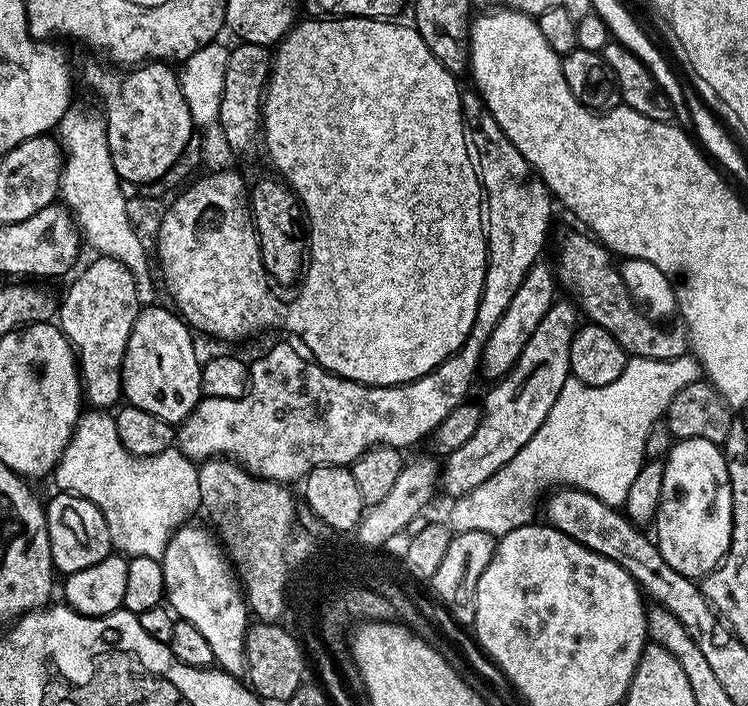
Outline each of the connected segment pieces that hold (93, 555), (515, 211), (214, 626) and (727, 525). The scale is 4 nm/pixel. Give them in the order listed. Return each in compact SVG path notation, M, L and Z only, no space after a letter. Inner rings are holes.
M56 494L52 501L47 501L46 511L52 566L57 573L86 570L86 566L94 566L94 562L102 562L102 558L113 555L114 549L106 518L102 518L102 510L98 510L94 502L81 496Z
M468 90L461 91L460 109L464 115L464 137L468 139L468 159L476 165L478 184L482 189L482 215L486 221L486 235L488 238L488 265L486 266L486 274L484 275L482 294L478 302L478 314L474 318L474 326L470 330L463 348L459 348L450 359L444 360L433 372L428 372L422 378L413 380L410 384L391 384L383 388L377 384L359 384L353 380L346 379L345 376L337 376L335 372L326 371L322 365L317 364L315 360L305 355L299 347L296 349L292 344L276 344L261 360L251 361L250 387L244 395L237 398L237 400L234 398L210 398L209 396L204 396L196 403L192 413L178 425L176 444L189 460L203 462L213 458L231 458L237 464L241 464L243 468L247 468L249 472L254 473L256 476L262 476L265 480L275 480L277 482L296 480L296 482L300 482L303 481L309 472L314 471L315 468L323 464L350 466L359 456L366 454L366 450L377 448L379 444L385 444L391 448L408 450L411 444L419 442L420 436L424 436L424 438L431 437L432 431L440 425L442 418L446 418L446 414L450 414L450 410L454 410L454 406L463 404L469 399L468 391L472 388L472 379L478 376L480 355L486 346L486 338L490 338L490 330L494 330L494 326L498 326L498 318L502 318L502 314L506 314L506 310L510 306L510 301L514 299L514 294L517 292L518 286L522 286L522 278L526 278L530 266L534 266L541 259L540 251L544 248L544 239L547 238L548 227L552 224L552 204L554 205L554 197L548 191L548 187L541 182L536 171L526 162L526 158L522 158L522 154L518 154L518 146L514 146L514 142L510 142L510 138L506 138L502 126L498 126L494 114L490 114L490 110L484 104L484 100L480 97L479 92L475 90L469 90L469 92Z
M189 522L172 533L162 557L166 604L179 619L197 627L202 638L210 642L213 661L219 667L240 674L245 671L244 636L248 632L250 609L228 553L219 539L205 528Z
M706 438L676 440L664 460L662 474L662 498L654 521L654 539L662 558L678 574L693 578L709 576L728 552L732 541L732 487L728 473L728 461L725 460L721 445L706 442Z

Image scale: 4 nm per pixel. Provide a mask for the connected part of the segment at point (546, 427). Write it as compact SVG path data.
M685 354L673 360L651 360L650 358L631 357L628 365L610 382L610 386L586 386L582 382L569 378L566 386L562 386L562 394L558 394L558 402L546 414L546 422L538 426L534 438L498 470L482 486L474 486L464 496L457 496L451 501L452 509L446 517L447 523L456 532L469 532L470 530L482 530L494 537L502 537L510 530L520 528L524 524L533 523L535 512L538 512L538 504L534 498L542 493L548 494L557 486L565 488L577 488L594 494L606 506L620 508L626 502L626 494L630 494L630 485L638 470L645 462L646 436L654 422L661 419L667 413L672 397L671 392L682 390L682 386L690 386L690 382L701 379L702 369L695 355Z

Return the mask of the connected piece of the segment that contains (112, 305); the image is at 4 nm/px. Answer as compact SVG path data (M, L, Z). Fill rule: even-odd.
M104 255L94 259L69 286L64 300L62 296L59 301L58 327L76 354L87 403L89 400L92 403L89 405L96 410L112 410L122 400L124 355L130 342L130 330L134 330L136 315L142 305L135 290L134 274L122 261Z

